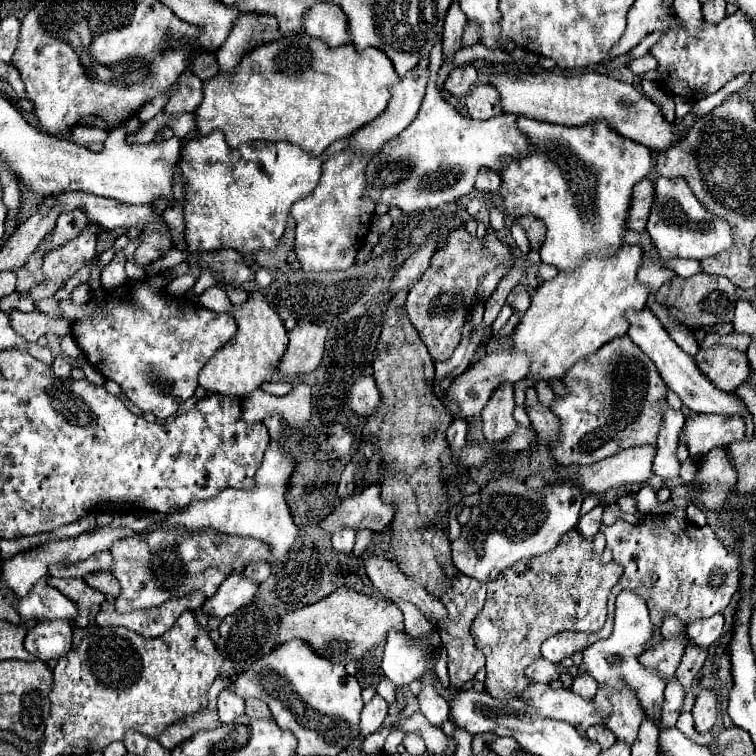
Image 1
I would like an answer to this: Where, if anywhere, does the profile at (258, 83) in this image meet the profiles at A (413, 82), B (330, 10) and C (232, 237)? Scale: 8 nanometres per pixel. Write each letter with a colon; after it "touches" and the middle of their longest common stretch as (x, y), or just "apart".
A: touches (380, 113)
B: touches (323, 40)
C: touches (270, 141)

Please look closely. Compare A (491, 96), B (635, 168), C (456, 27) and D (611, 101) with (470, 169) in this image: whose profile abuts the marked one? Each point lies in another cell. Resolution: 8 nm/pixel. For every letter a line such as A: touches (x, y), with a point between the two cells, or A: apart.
A: touches (483, 119)
B: touches (527, 143)
C: touches (442, 52)
D: touches (510, 113)

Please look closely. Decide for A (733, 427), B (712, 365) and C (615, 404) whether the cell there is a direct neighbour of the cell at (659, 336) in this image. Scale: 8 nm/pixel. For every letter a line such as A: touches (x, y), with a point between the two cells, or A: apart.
A: touches (718, 413)
B: touches (709, 380)
C: touches (650, 358)

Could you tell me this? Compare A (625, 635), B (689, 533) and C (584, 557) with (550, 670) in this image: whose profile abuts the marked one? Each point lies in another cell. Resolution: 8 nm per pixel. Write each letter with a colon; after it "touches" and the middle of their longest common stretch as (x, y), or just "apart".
A: apart
B: touches (548, 660)
C: touches (526, 667)

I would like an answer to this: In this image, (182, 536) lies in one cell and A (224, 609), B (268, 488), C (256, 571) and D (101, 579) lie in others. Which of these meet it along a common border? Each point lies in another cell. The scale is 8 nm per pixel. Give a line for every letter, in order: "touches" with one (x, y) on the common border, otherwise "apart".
A: touches (221, 582)
B: touches (222, 533)
C: touches (251, 562)
D: touches (118, 582)

